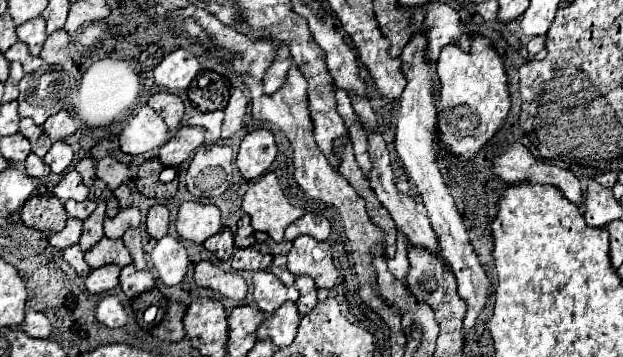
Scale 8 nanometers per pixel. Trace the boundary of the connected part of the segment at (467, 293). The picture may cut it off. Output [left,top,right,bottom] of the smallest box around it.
[395,35,491,337]

